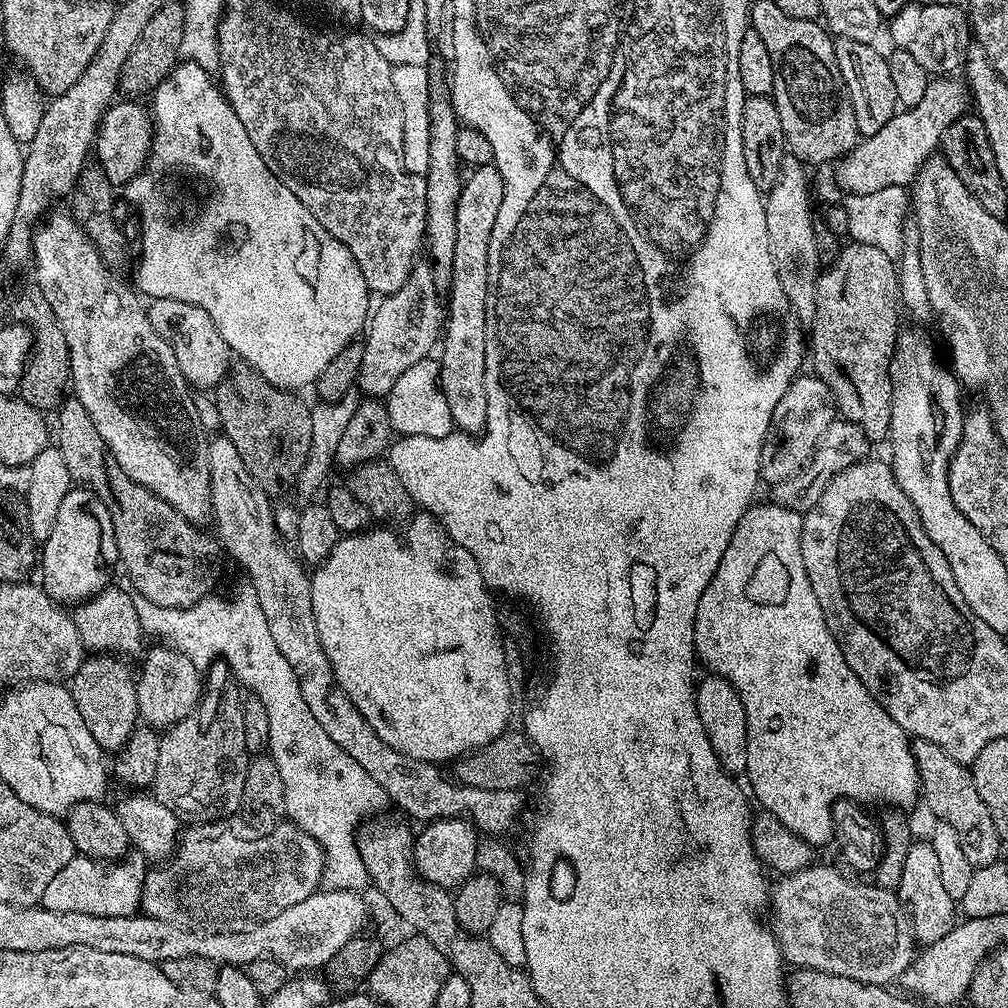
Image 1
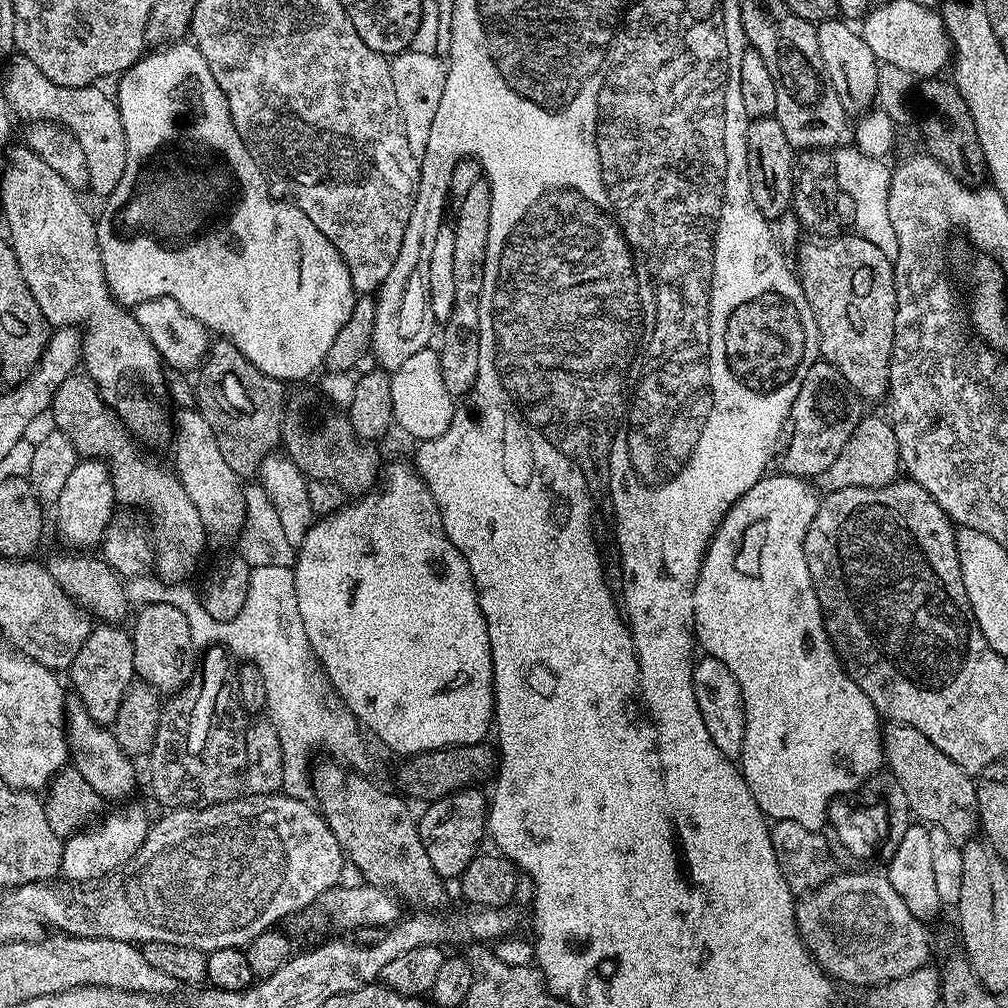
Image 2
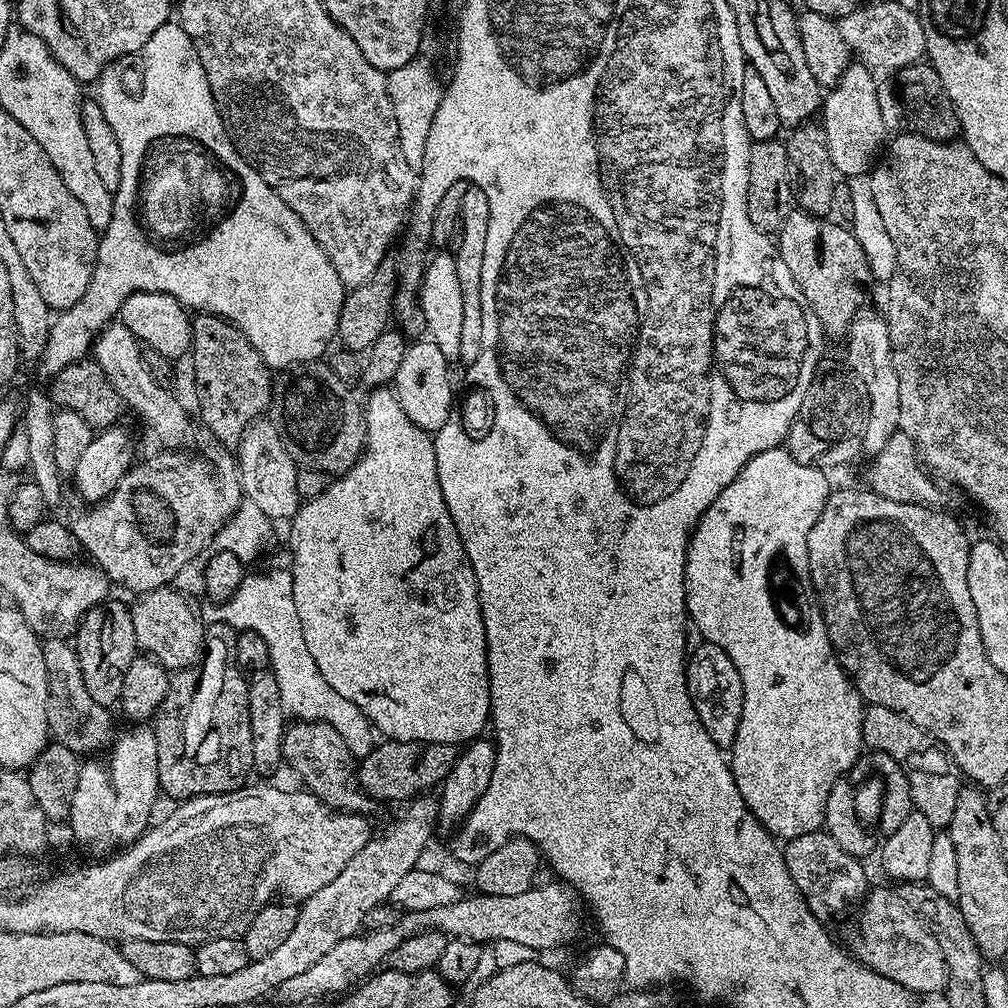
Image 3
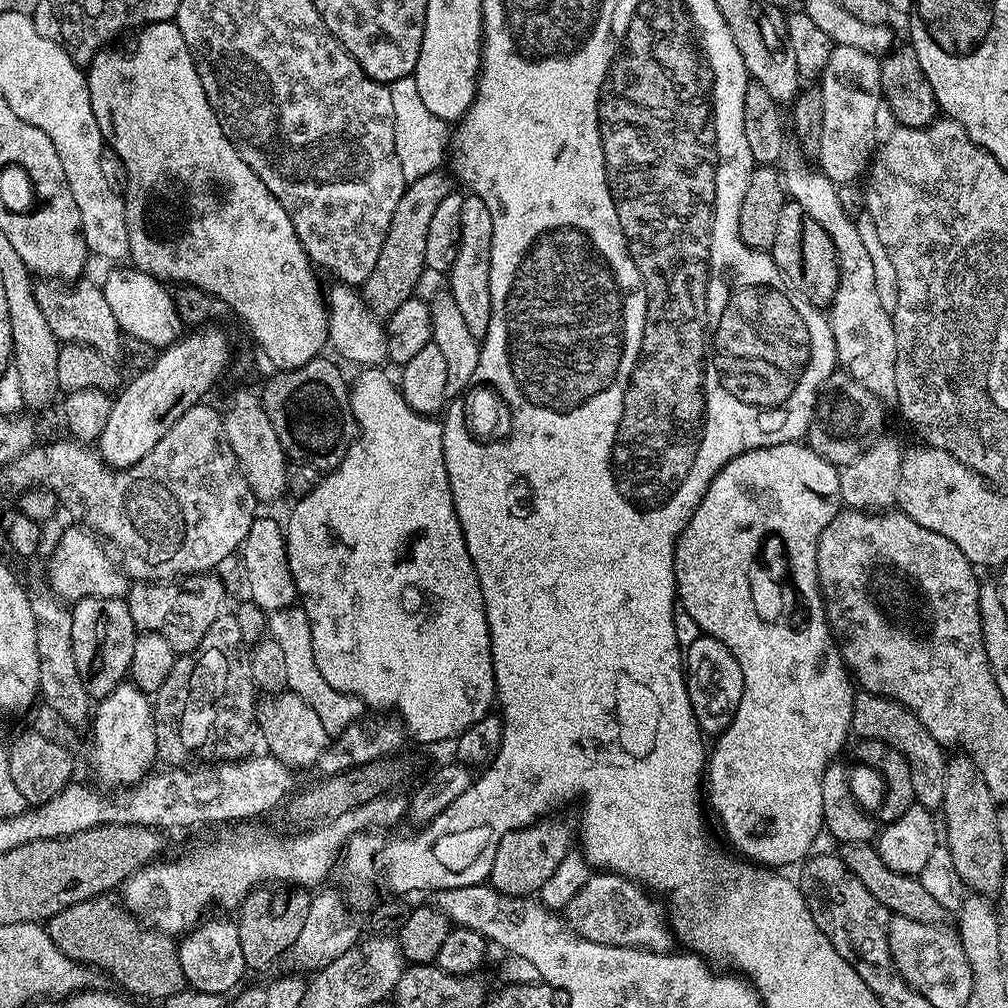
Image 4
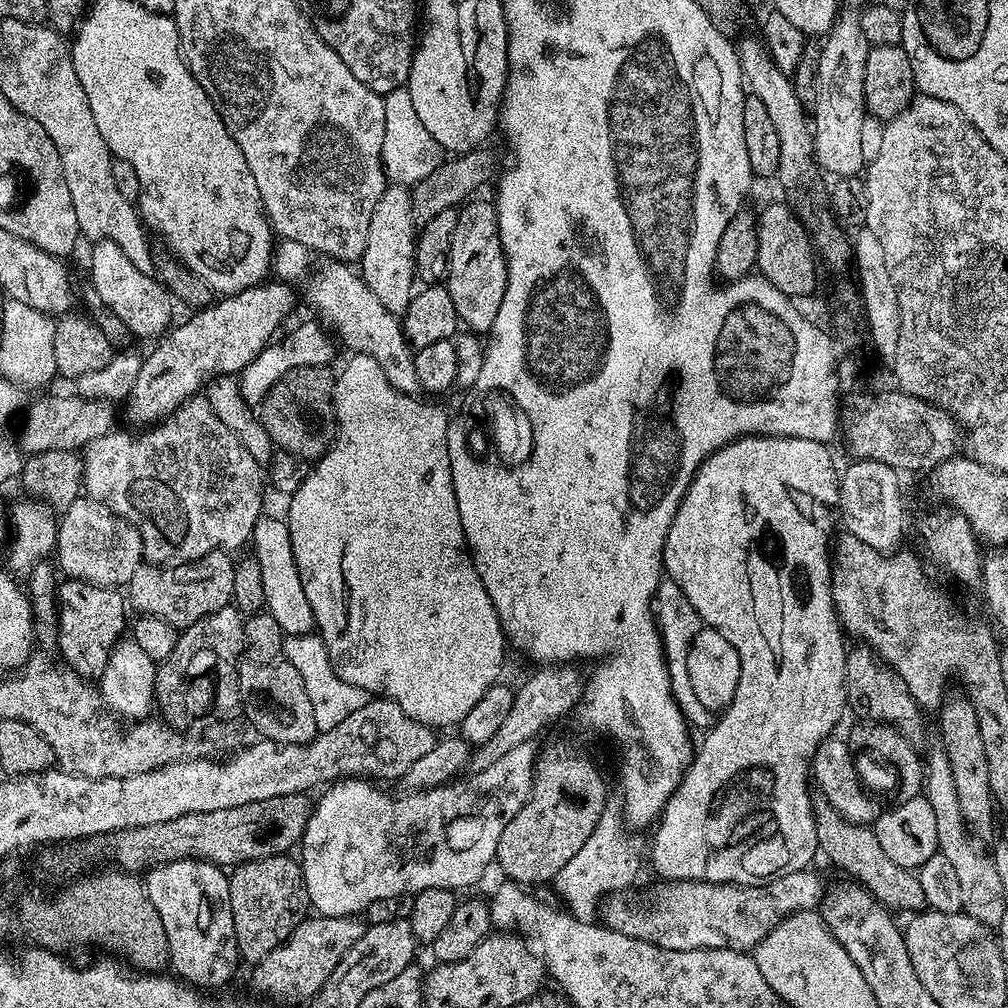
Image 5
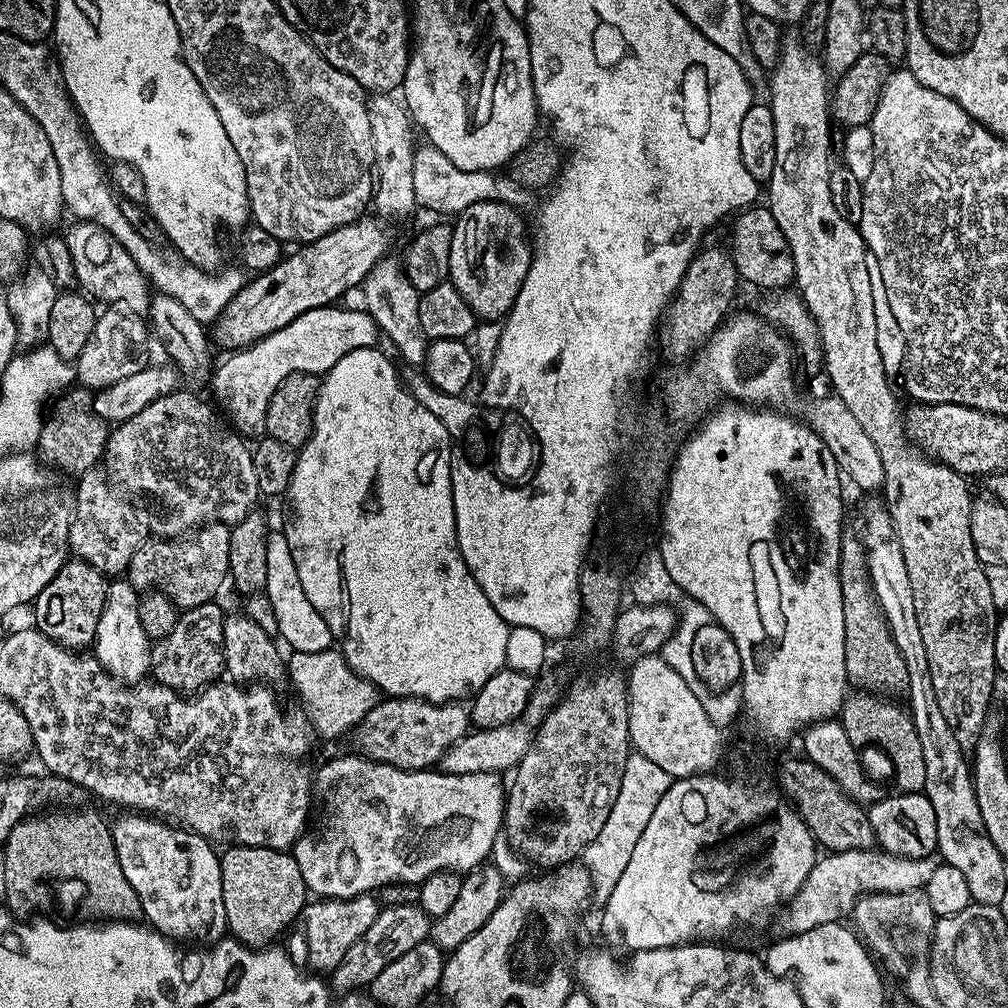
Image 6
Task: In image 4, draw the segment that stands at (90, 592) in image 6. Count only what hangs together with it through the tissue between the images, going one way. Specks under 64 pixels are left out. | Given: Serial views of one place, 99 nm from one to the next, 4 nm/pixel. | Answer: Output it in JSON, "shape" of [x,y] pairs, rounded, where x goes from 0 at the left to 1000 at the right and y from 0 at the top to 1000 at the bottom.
{"shape":[[[86,591],[70,600],[74,660],[87,689],[101,692],[109,688],[118,679],[124,678],[133,653],[133,637],[137,624],[133,613],[129,613],[127,596],[123,593],[97,593]]]}

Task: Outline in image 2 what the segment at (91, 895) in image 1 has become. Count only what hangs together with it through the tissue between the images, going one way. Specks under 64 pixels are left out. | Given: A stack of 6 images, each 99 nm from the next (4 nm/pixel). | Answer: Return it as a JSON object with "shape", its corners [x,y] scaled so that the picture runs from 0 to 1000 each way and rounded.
{"shape":[[[129,798],[120,806],[111,806],[105,810],[98,815],[92,816],[86,823],[80,823],[63,833],[60,869],[64,874],[74,875],[79,879],[88,875],[98,875],[110,869],[129,851],[133,851],[135,844],[143,838],[149,813],[147,813],[141,799]]]}

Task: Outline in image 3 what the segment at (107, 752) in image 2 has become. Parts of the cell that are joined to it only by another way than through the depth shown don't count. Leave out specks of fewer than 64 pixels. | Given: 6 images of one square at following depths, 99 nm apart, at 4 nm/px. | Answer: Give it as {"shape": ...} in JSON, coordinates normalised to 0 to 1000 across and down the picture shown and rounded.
{"shape":[[[49,632],[43,638],[43,657],[47,669],[47,720],[49,729],[66,743],[76,748],[106,743],[112,733],[111,710],[106,701],[97,696],[85,685],[85,673],[81,673],[81,661],[77,657],[74,642],[61,632]]]}

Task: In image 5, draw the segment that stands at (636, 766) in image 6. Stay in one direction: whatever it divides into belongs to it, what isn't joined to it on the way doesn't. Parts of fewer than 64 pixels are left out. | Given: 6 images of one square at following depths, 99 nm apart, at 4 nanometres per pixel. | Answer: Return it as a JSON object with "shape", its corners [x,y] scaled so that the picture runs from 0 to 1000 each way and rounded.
{"shape":[[[605,796],[599,802],[597,812],[593,812],[593,819],[589,819],[585,831],[581,831],[581,836],[573,842],[573,847],[554,863],[550,880],[556,888],[555,896],[574,913],[590,914],[599,890],[624,882],[630,875],[635,865],[635,841],[626,828],[616,803]]]}

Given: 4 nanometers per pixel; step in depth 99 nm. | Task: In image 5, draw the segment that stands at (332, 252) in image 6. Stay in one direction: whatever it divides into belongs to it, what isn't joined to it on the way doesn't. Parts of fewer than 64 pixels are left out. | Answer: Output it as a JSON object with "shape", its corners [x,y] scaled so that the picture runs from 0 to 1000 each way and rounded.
{"shape":[[[259,280],[253,282],[251,286],[223,293],[207,302],[206,305],[191,309],[188,313],[190,313],[188,317],[181,318],[179,322],[176,320],[156,340],[160,341],[148,353],[144,352],[140,356],[137,379],[133,379],[129,391],[125,394],[128,419],[139,421],[131,423],[158,421],[160,417],[170,413],[171,408],[177,403],[181,403],[195,392],[211,373],[228,373],[241,369],[244,363],[248,363],[248,359],[252,359],[252,355],[256,355],[260,346],[271,340],[272,334],[275,332],[273,329],[277,327],[278,320],[289,312],[290,305],[294,302],[294,294],[290,291],[291,283],[289,281],[266,281]]]}

